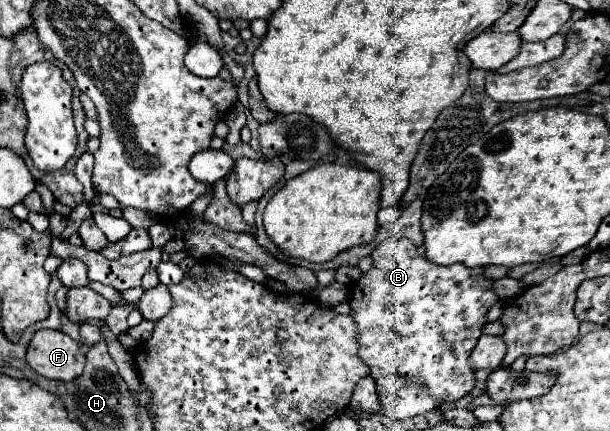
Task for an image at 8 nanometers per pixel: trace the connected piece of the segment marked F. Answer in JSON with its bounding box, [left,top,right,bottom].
[26,329,84,381]

